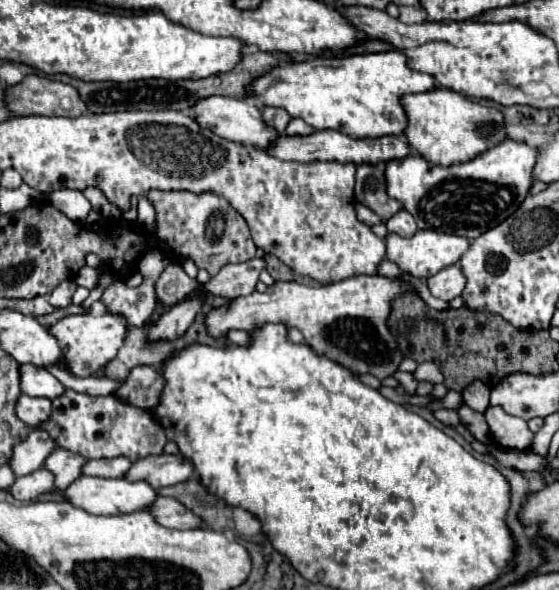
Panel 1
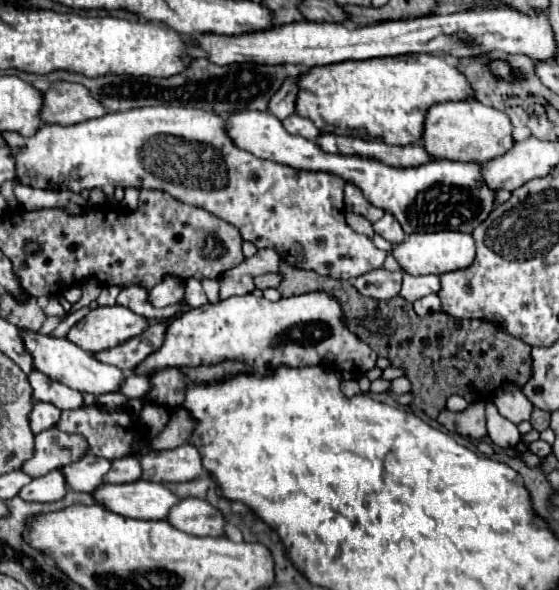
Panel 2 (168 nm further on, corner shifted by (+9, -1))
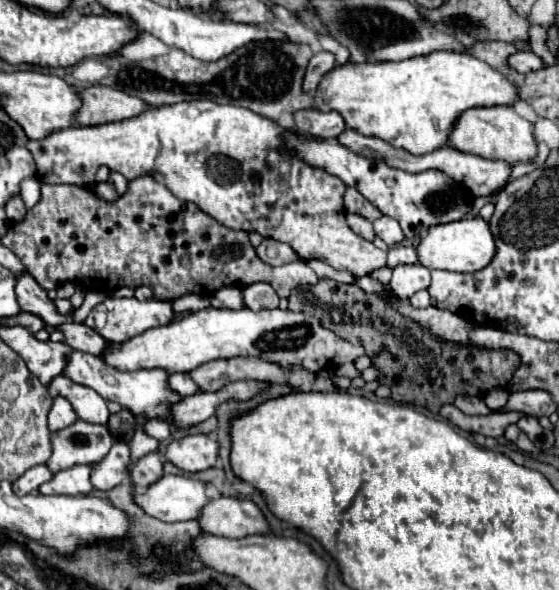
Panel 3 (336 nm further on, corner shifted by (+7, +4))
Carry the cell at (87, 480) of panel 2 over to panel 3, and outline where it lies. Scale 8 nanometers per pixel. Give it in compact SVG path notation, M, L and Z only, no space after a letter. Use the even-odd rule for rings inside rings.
M115 442L111 452L99 462L93 464L91 482L97 490L111 490L123 482L125 476L129 476L129 464L131 464L131 450L127 442Z

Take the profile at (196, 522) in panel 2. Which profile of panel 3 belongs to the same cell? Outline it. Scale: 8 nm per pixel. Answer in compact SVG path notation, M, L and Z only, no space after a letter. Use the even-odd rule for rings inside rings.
M219 496L211 500L199 516L201 528L213 536L245 538L251 534L267 534L269 522L253 500Z

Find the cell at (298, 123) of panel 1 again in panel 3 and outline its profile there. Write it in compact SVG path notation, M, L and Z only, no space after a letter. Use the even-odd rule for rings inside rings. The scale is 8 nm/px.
M315 108L295 112L297 130L321 140L337 138L345 130L345 120L339 112L319 112Z

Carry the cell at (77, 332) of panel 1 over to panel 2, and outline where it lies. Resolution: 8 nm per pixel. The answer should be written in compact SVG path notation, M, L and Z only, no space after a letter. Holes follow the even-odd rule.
M95 307L71 327L67 339L89 353L99 353L139 335L145 327L147 319L127 307Z

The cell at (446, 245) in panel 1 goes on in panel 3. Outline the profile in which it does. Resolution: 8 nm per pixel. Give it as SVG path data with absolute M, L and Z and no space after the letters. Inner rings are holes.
M471 218L471 220L457 220L449 224L439 224L429 230L427 236L421 238L419 246L419 262L425 268L437 268L437 270L449 270L449 272L477 272L483 270L495 256L495 238L491 236L489 224L483 218Z

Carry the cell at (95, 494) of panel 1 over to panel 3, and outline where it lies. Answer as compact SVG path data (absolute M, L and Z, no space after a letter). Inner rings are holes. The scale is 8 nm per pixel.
M165 474L149 486L145 494L135 494L135 502L153 518L163 522L183 522L199 518L207 504L207 484L201 480Z

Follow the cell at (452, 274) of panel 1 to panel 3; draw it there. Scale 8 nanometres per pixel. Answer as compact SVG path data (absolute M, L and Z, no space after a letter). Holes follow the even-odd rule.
M421 264L413 266L395 266L389 280L389 290L399 298L411 298L415 292L429 286L429 270Z

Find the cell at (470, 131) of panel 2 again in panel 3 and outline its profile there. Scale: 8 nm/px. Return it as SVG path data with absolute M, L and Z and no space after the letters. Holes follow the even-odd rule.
M493 106L493 108L471 108L459 116L453 126L449 146L483 156L487 160L507 160L507 164L523 164L537 156L537 140L533 134L533 124L521 118L511 106Z

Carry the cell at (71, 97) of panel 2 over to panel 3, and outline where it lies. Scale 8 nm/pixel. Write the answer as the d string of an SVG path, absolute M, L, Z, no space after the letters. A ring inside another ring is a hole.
M89 86L79 92L83 106L77 112L81 126L99 126L139 116L149 108L145 100L109 86Z

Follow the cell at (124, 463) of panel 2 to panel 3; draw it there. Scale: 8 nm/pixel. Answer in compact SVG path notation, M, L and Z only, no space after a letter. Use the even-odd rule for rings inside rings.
M153 452L137 460L131 468L131 482L135 486L151 486L163 476L163 460Z

